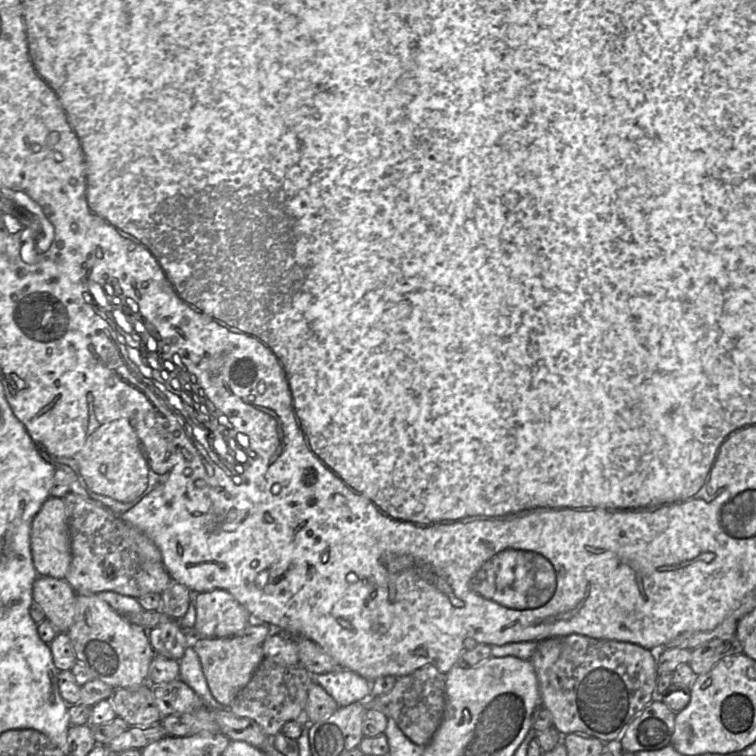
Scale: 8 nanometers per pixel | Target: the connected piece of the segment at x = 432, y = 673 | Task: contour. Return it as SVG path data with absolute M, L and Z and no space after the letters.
M424 666L413 673L397 678L393 688L386 694L371 697L368 707L382 712L392 718L401 731L415 744L426 747L437 732L446 711L446 674L434 666Z

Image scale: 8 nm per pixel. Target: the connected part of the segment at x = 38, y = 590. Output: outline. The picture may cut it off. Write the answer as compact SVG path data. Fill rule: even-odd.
M40 576L33 584L37 603L58 633L67 633L75 619L77 593L65 579Z

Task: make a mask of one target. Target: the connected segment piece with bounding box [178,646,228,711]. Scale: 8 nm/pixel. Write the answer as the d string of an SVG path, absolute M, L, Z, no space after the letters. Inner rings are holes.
M192 646L185 650L179 662L178 679L187 684L202 699L207 708L211 710L228 710L227 706L220 704L213 697L203 673L200 659Z

